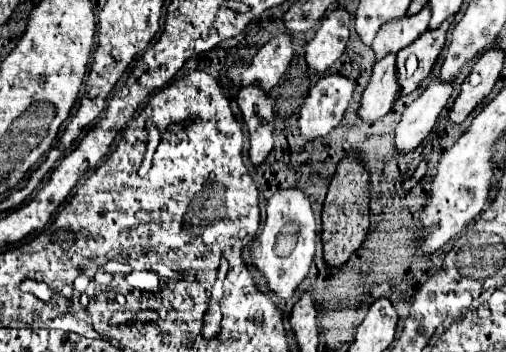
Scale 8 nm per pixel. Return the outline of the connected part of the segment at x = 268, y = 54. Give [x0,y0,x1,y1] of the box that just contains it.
[242,33,294,91]

